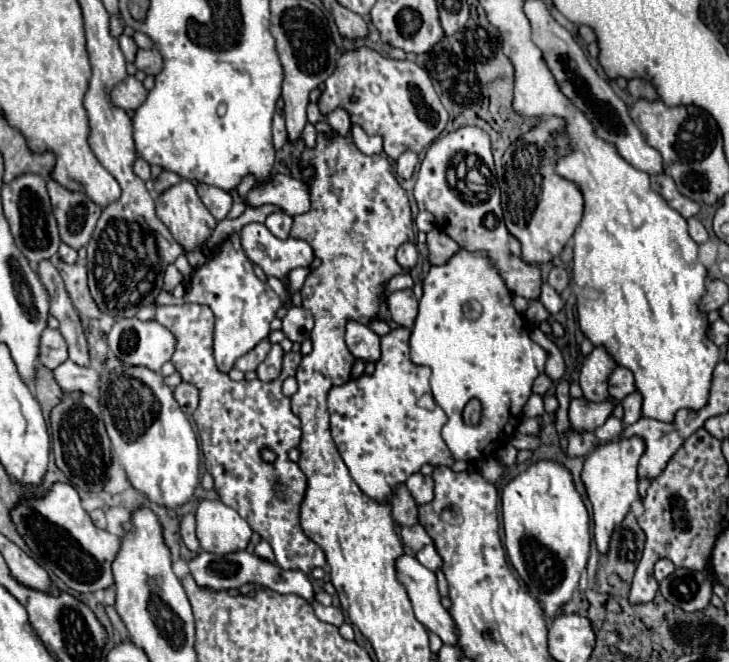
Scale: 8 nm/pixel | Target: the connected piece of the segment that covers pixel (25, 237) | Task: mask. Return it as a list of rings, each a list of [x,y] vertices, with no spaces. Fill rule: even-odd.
[[[22,174],[14,178],[10,184],[6,184],[2,188],[2,208],[10,224],[14,244],[30,260],[30,264],[38,264],[40,260],[46,260],[58,252],[58,246],[62,240],[58,236],[56,220],[52,214],[48,192],[46,192],[46,180],[42,176]]]

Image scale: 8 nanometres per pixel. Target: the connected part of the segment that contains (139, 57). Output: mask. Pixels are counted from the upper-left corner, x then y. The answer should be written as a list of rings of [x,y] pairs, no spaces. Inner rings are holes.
[[[152,48],[152,50],[138,50],[134,64],[136,64],[138,70],[156,76],[162,70],[162,56],[160,56],[160,52],[156,48]]]

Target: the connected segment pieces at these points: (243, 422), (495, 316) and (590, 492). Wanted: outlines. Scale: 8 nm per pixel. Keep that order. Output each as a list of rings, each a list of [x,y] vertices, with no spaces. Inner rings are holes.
[[[182,304],[182,306],[150,306],[142,308],[136,316],[154,316],[156,322],[160,322],[164,328],[168,328],[174,338],[176,338],[176,350],[172,356],[172,364],[176,372],[182,376],[184,382],[192,384],[200,392],[200,404],[194,410],[192,418],[196,422],[200,440],[202,440],[202,452],[204,452],[204,462],[208,472],[214,478],[214,490],[218,492],[220,500],[234,508],[254,532],[258,532],[274,550],[276,562],[282,570],[302,570],[304,574],[310,574],[312,568],[324,568],[326,558],[324,552],[318,544],[314,544],[300,528],[300,504],[304,500],[306,492],[306,476],[288,458],[288,450],[300,444],[302,430],[300,430],[300,418],[292,414],[290,410],[290,398],[282,394],[282,382],[288,376],[296,374],[296,368],[302,360],[302,354],[298,352],[288,352],[284,356],[284,370],[278,380],[272,382],[262,382],[262,380],[242,380],[234,382],[230,380],[228,374],[222,374],[212,356],[212,332],[214,332],[214,312],[208,306],[202,304]],[[270,448],[276,454],[274,462],[264,462],[262,460],[262,450]],[[290,554],[296,554],[296,558],[290,558]]]
[[[460,248],[446,264],[430,266],[422,288],[424,294],[420,298],[418,316],[410,336],[410,356],[414,364],[422,364],[432,370],[432,396],[448,416],[446,424],[442,426],[442,438],[452,456],[464,462],[482,460],[494,450],[498,440],[504,440],[506,434],[510,440],[516,432],[522,406],[532,394],[532,382],[538,374],[544,372],[546,350],[530,338],[526,320],[516,312],[512,294],[506,288],[488,252],[470,252],[466,248]],[[470,398],[478,398],[482,402],[482,418],[476,426],[462,422],[462,410]]]
[[[618,438],[606,444],[596,446],[588,460],[584,462],[582,470],[582,482],[586,486],[586,496],[592,504],[592,518],[594,518],[594,542],[602,556],[608,554],[610,536],[616,526],[622,524],[626,518],[630,504],[638,500],[638,460],[644,452],[644,440],[642,438]]]

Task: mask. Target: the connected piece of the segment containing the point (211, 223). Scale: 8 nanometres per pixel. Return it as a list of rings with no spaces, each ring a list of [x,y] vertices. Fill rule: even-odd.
[[[182,180],[180,184],[168,188],[164,194],[156,200],[156,214],[166,224],[166,228],[172,232],[174,240],[184,248],[184,252],[196,252],[204,246],[204,242],[210,238],[212,230],[216,228],[214,216],[208,212],[208,208],[202,204],[202,200],[196,194],[196,186],[188,180]]]

